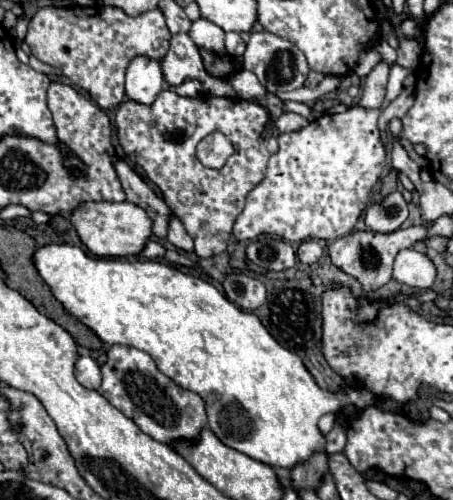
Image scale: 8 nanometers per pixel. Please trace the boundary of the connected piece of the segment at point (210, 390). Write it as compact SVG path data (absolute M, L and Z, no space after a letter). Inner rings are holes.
M57 244L41 246L41 248L37 248L37 254L33 256L33 260L37 262L37 270L39 270L41 278L49 284L49 288L51 288L53 294L55 294L55 298L65 306L65 310L69 310L75 318L79 318L85 326L89 326L107 346L123 344L123 346L133 346L133 348L137 348L137 350L147 352L147 354L155 360L157 368L159 368L165 376L169 376L169 378L171 378L173 382L177 382L181 388L191 390L191 392L197 392L197 394L203 398L203 402L205 402L205 406L207 406L207 418L209 418L209 428L211 428L211 432L213 432L225 446L229 446L229 448L233 448L233 450L237 450L237 452L241 452L241 454L245 454L245 456L249 456L249 458L253 458L253 460L257 460L257 462L263 462L263 464L275 466L275 468L289 468L289 470L295 468L295 466L299 466L299 464L303 464L303 462L307 462L315 452L325 452L325 436L323 436L323 432L321 432L319 426L317 426L317 422L319 422L319 418L321 418L323 414L333 412L333 410L339 410L339 408L343 408L345 404L355 404L357 408L367 408L367 406L375 404L375 400L377 400L373 394L369 394L369 390L363 390L363 388L361 388L361 390L355 388L355 390L351 390L349 394L343 394L343 392L339 392L339 394L323 392L323 390L317 386L315 378L313 378L313 376L309 374L309 370L305 368L303 360L301 360L297 354L285 350L285 348L265 330L265 326L261 326L261 320L259 320L253 312L245 312L245 310L237 308L235 304L231 304L213 284L209 284L209 282L205 282L205 280L201 280L201 278L193 278L193 276L189 276L189 274L183 274L183 272L179 272L177 268L173 268L173 266L169 266L169 264L165 264L165 262L159 262L159 260L139 260L139 258L133 258L133 260L95 258L95 256L85 254L81 248L69 246L69 244L61 244L61 246L57 246Z

